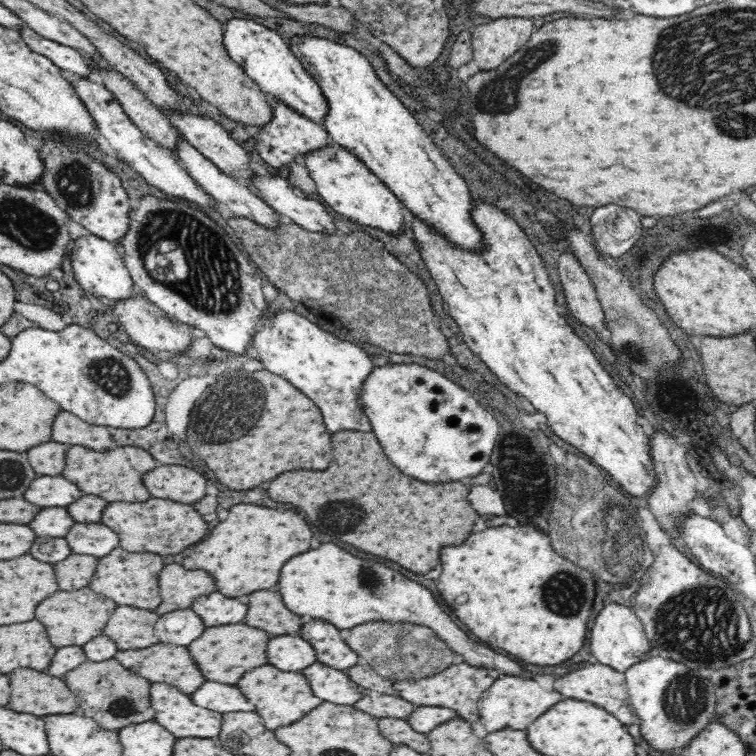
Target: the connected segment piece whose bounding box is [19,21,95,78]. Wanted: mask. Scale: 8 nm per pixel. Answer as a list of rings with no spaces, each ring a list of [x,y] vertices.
[[[24,21],[21,24],[22,30],[19,34],[32,51],[48,57],[58,68],[70,70],[72,74],[86,78],[94,77],[95,73],[90,70],[84,56],[76,49],[62,45],[58,41],[46,39],[37,34],[33,28],[28,27]]]

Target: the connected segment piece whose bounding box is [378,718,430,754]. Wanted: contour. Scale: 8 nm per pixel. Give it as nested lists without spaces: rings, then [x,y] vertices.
[[[379,718],[378,726],[384,738],[388,738],[394,744],[406,744],[410,748],[416,748],[416,752],[428,754],[430,742],[424,734],[412,730],[412,726],[406,720],[395,718]]]

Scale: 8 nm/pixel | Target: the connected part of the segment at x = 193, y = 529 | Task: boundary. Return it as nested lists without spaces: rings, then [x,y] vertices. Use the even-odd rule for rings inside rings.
[[[150,498],[148,502],[116,502],[108,504],[102,514],[102,524],[110,526],[120,536],[120,546],[128,552],[156,552],[166,554],[168,542],[164,540],[184,540],[184,548],[190,544],[200,542],[208,534],[208,524],[202,516],[188,504]]]

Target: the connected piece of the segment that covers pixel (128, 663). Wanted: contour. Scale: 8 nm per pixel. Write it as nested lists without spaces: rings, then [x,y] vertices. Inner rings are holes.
[[[154,644],[152,648],[136,652],[118,652],[116,660],[120,660],[124,668],[130,668],[150,682],[166,682],[188,694],[206,682],[188,648],[184,646]]]

